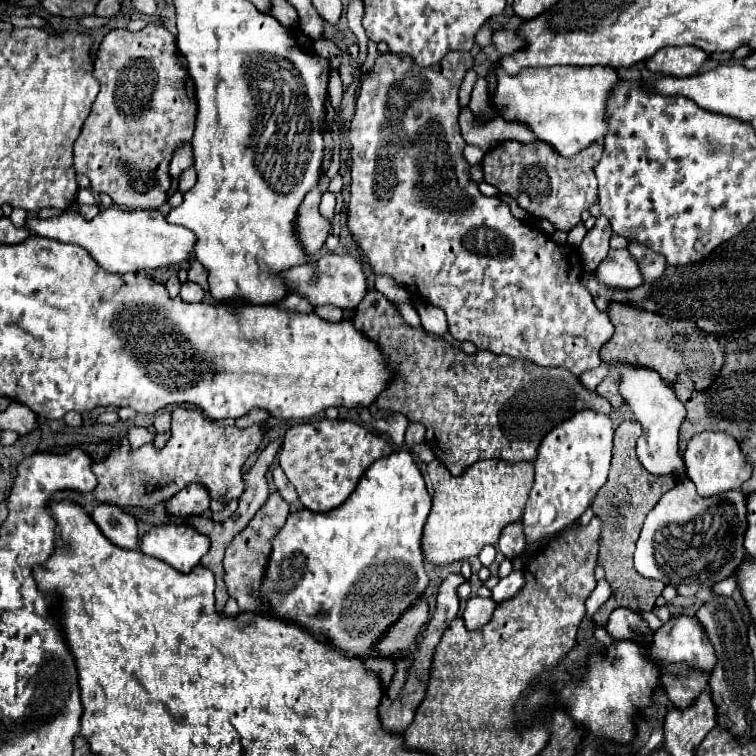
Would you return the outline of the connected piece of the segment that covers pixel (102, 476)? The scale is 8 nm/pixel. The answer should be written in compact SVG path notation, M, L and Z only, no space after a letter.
M177 407L173 411L173 431L171 439L167 441L165 447L157 449L154 445L141 445L139 449L131 449L127 437L121 437L121 441L109 451L107 459L101 463L93 463L91 469L97 475L97 489L93 495L101 503L111 503L111 505L131 505L131 507L155 507L157 503L163 503L171 499L177 491L181 491L189 483L201 483L207 487L211 499L219 501L221 499L221 489L243 489L243 465L257 451L261 445L263 433L265 433L267 423L261 425L251 425L247 429L239 429L235 425L229 427L219 427L213 421L209 421L199 409L187 409L187 407Z

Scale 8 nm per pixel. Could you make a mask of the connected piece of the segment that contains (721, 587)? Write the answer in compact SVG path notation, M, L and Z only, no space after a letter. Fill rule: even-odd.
M731 575L731 577L723 579L721 583L717 583L717 585L713 587L713 593L719 595L719 597L731 597L731 595L735 593L735 589L737 589L737 583L735 583L735 577Z

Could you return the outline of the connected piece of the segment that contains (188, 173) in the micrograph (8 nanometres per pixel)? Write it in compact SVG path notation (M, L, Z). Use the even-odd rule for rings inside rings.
M191 165L191 167L185 169L185 171L181 173L181 177L179 177L179 189L181 189L181 193L189 191L189 189L195 185L195 179L197 179L197 173L195 173L195 167Z

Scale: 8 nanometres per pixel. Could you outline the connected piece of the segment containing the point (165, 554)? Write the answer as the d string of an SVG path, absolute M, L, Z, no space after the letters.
M165 523L155 525L145 533L139 549L145 555L169 563L181 573L189 573L209 551L209 545L209 539L197 533L191 525Z

